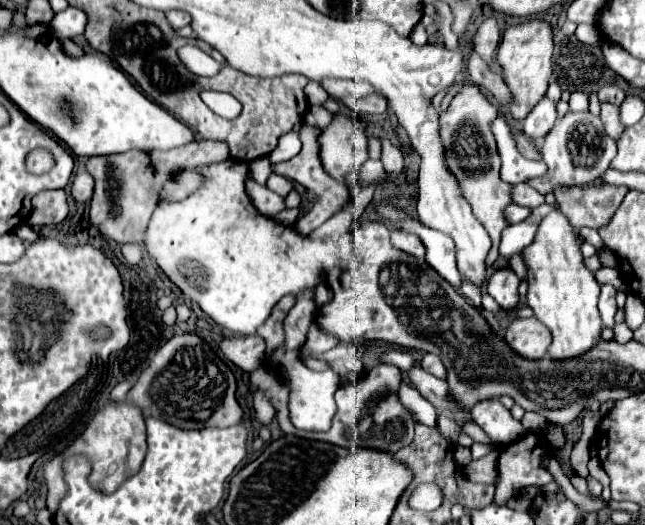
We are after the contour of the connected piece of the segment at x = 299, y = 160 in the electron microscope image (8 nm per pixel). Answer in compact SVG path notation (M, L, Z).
M303 125L303 127L301 127L301 141L303 141L301 153L295 155L295 157L289 159L289 161L283 161L283 163L273 165L273 171L275 171L275 173L281 173L283 177L289 177L289 179L301 183L305 189L309 189L309 191L315 193L315 197L317 197L313 209L309 211L309 225L295 225L295 223L293 223L293 227L295 227L301 235L309 235L311 231L315 231L319 225L323 225L327 219L331 219L331 217L349 201L349 187L347 187L347 185L341 185L339 181L333 181L333 179L321 169L317 137L319 137L319 131Z

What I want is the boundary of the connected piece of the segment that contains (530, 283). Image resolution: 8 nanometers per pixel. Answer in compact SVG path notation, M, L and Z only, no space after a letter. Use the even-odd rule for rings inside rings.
M551 211L541 219L537 235L521 253L527 267L527 303L535 317L549 327L553 343L549 347L551 359L569 359L591 349L601 337L601 317L597 311L599 283L585 267L581 255L581 241L561 211Z

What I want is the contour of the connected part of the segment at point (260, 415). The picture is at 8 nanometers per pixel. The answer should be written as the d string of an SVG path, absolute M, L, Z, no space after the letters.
M257 391L255 393L255 411L257 411L257 419L263 423L263 425L269 425L271 423L271 419L275 417L275 407L273 407L273 403L265 397L265 393L263 391Z

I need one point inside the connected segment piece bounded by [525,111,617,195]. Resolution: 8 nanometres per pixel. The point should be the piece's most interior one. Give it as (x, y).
(577, 150)

